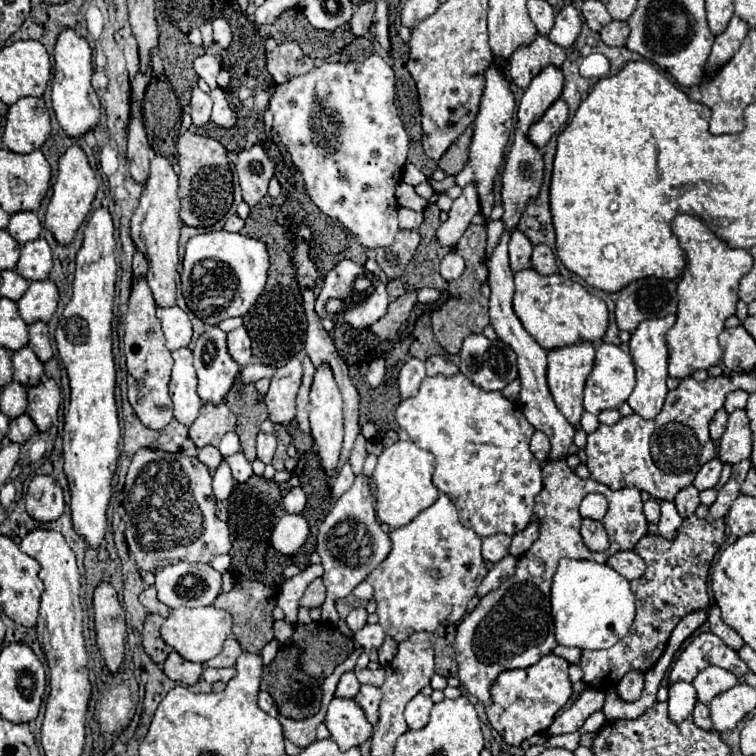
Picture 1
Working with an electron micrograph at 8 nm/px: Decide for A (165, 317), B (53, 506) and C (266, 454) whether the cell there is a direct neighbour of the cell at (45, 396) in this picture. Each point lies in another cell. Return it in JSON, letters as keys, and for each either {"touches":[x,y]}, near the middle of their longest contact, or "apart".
{"A":"apart","B":"apart","C":"apart"}

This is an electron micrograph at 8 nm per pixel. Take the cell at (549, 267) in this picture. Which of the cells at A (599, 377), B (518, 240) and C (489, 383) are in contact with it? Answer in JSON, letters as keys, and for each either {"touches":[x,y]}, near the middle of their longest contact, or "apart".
{"A":"apart","B":{"touches":[531,256]},"C":"apart"}

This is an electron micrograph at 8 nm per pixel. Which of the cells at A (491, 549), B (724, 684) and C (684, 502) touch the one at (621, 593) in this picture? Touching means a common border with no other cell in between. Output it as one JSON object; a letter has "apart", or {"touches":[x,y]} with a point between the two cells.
{"A":"apart","B":"apart","C":"apart"}

